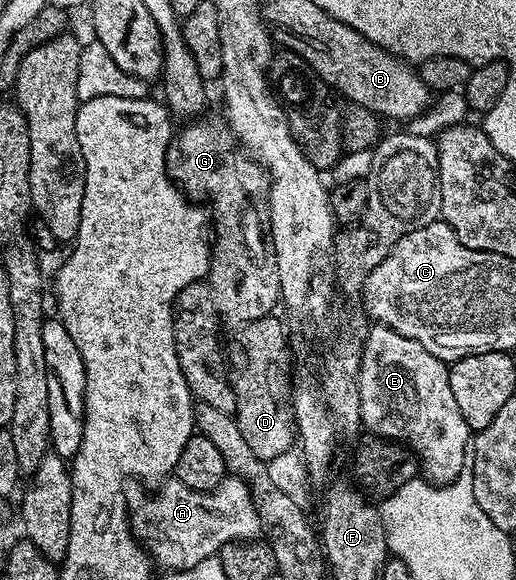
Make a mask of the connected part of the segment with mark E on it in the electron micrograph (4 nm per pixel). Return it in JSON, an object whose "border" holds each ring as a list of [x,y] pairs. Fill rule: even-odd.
{"border":[[[374,324],[365,340],[357,382],[361,425],[377,437],[386,437],[389,441],[396,441],[398,445],[407,446],[417,458],[420,472],[434,485],[450,485],[459,475],[459,471],[467,467],[471,430],[467,427],[467,419],[463,419],[463,414],[455,404],[449,365],[431,355],[427,347],[415,343],[415,339],[407,339],[407,335],[399,335],[399,331],[391,327]]]}

